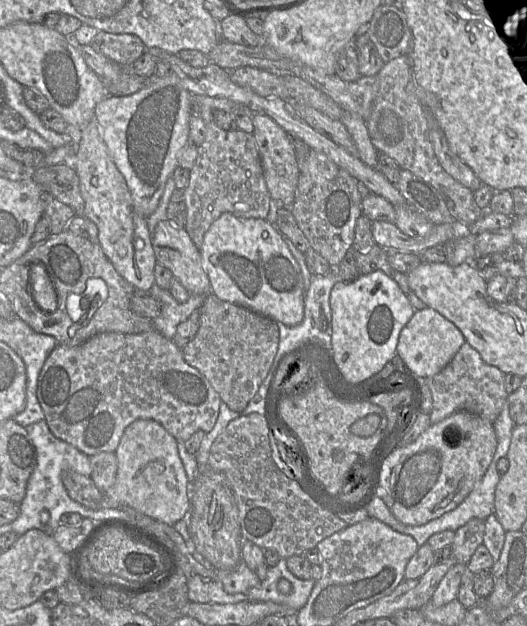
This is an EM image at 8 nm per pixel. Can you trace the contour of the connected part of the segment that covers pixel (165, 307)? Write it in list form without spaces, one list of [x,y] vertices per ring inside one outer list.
[[[155,283],[149,292],[161,303],[161,313],[153,319],[154,327],[169,340],[175,336],[177,326],[186,321],[194,310],[200,309],[205,300],[204,295],[190,295],[186,302],[179,303],[169,290],[162,289]]]

